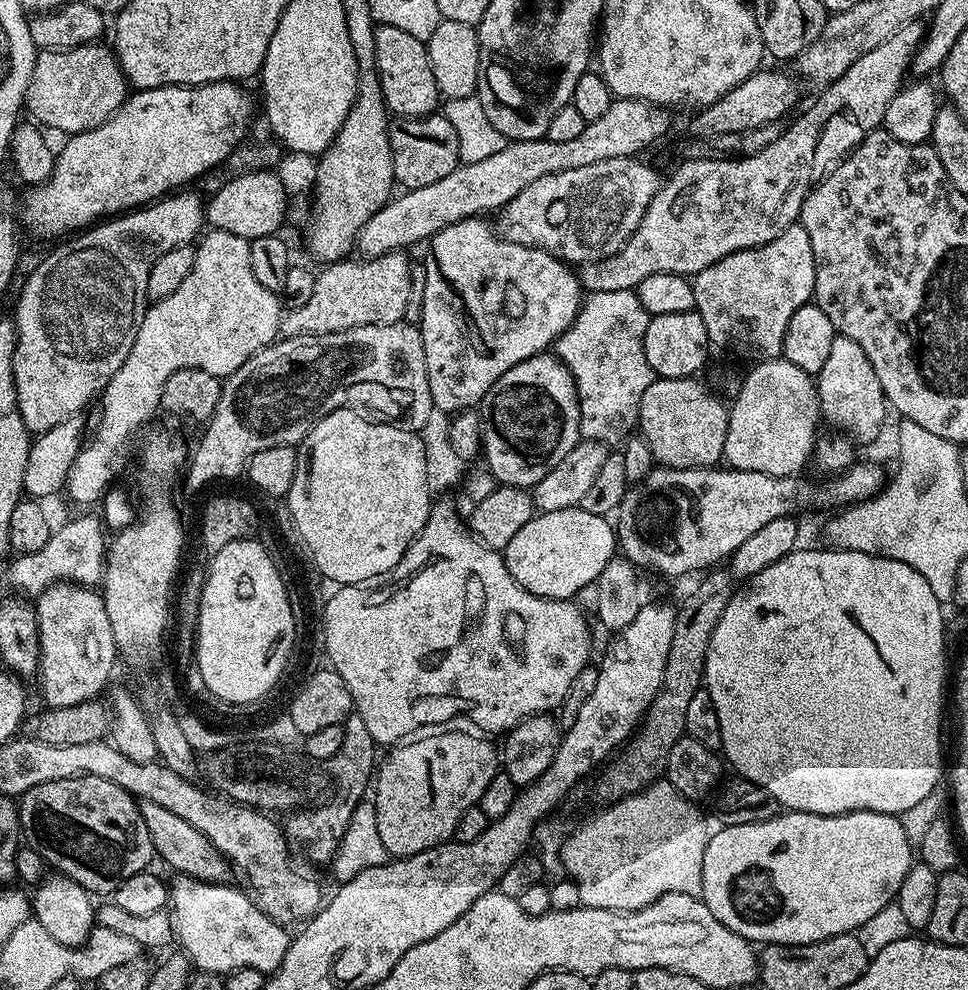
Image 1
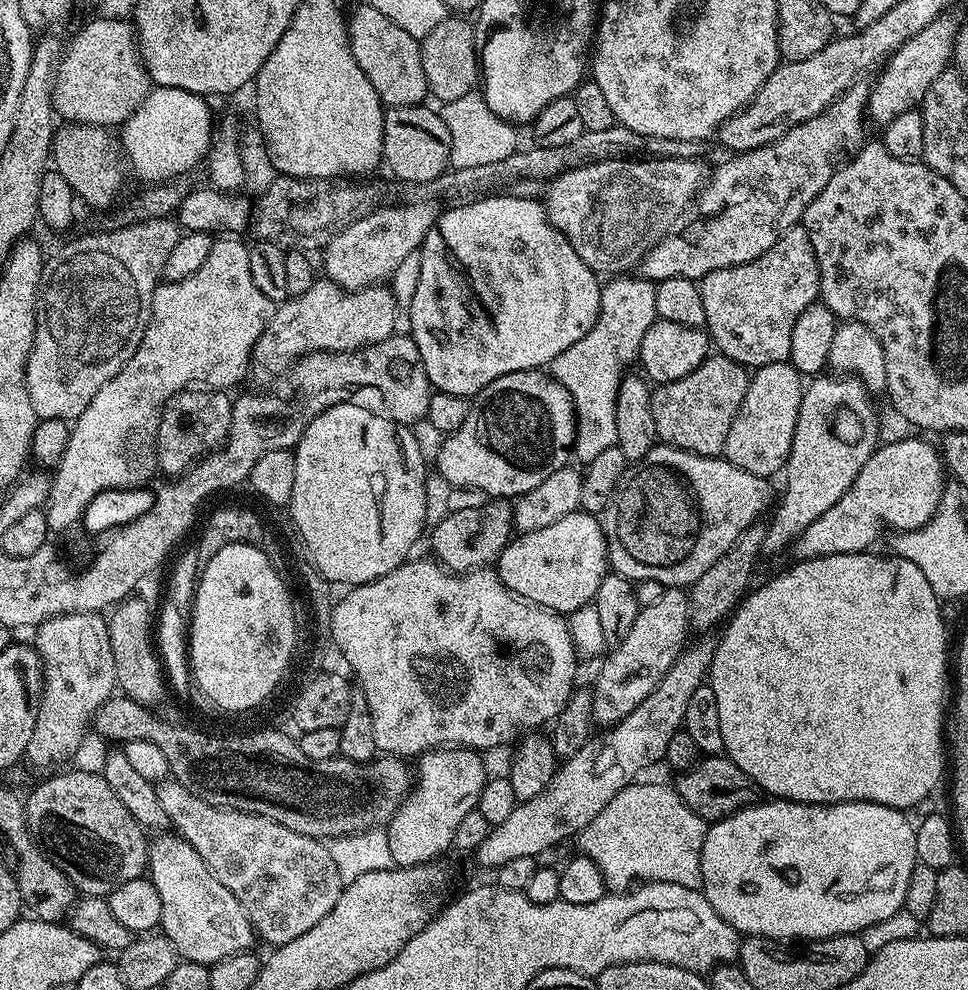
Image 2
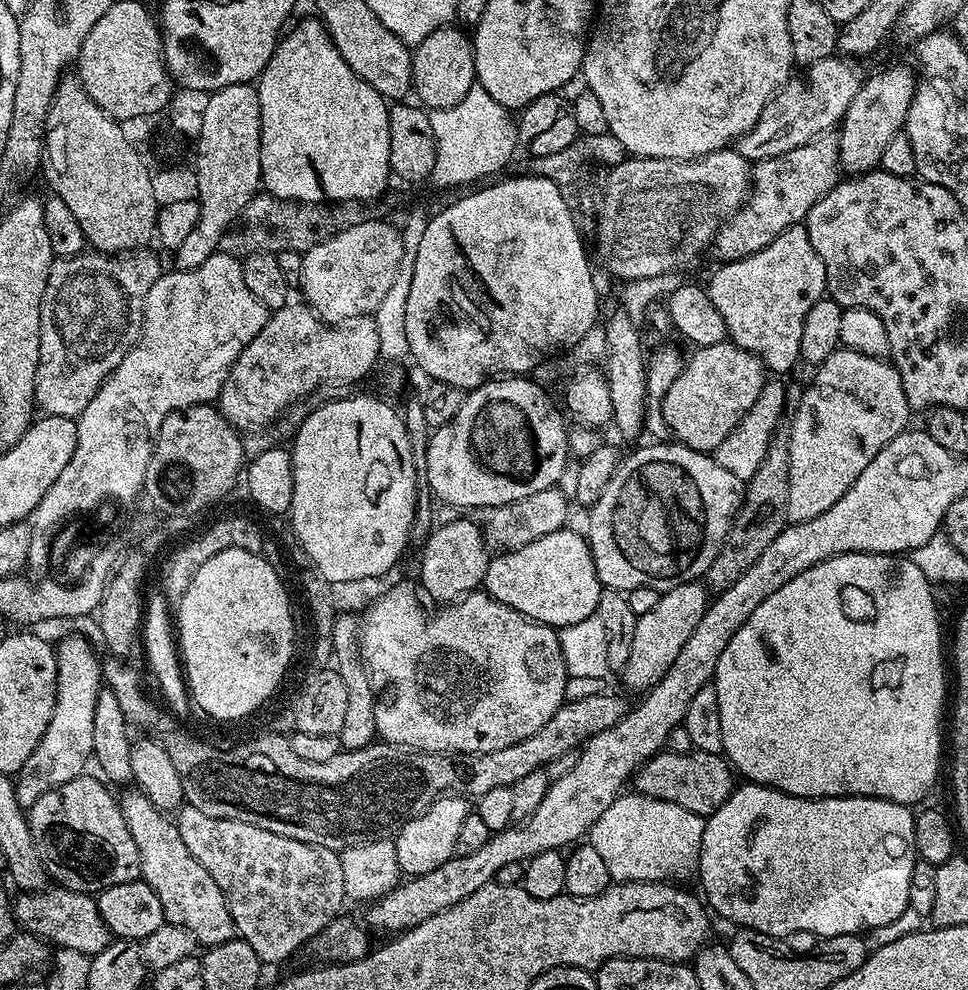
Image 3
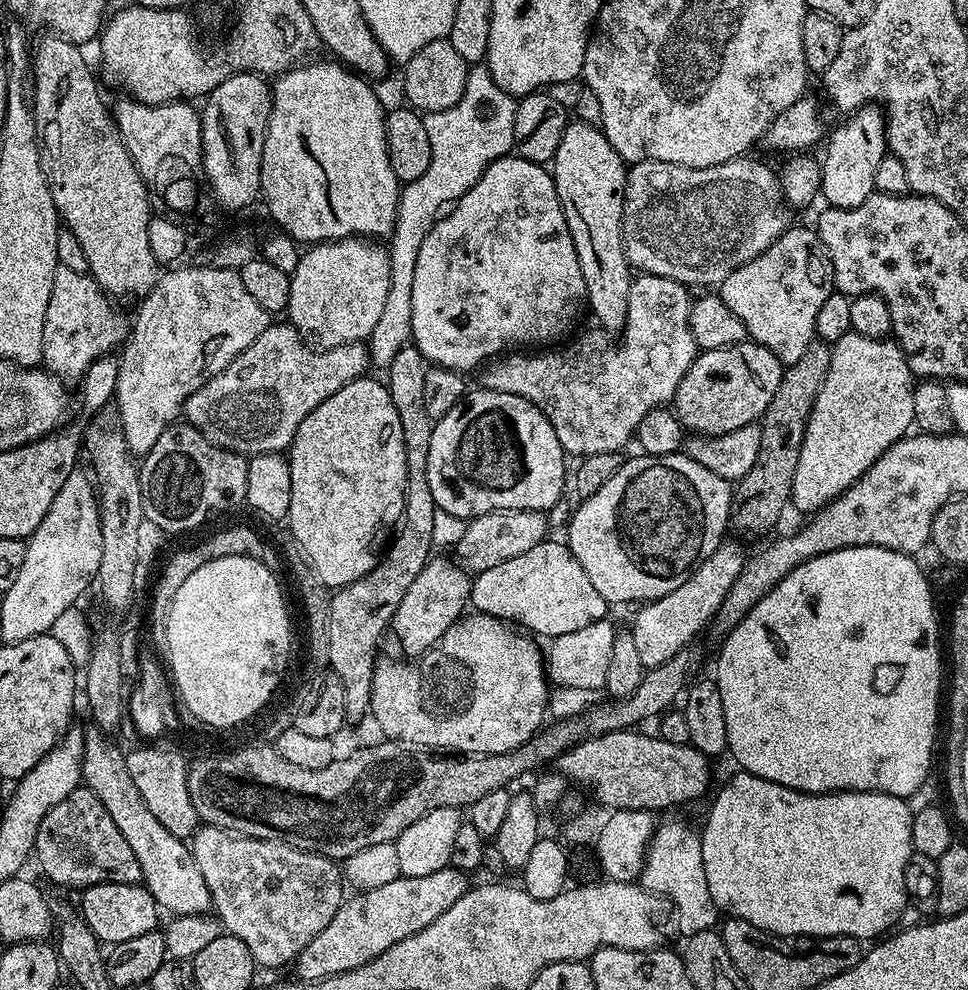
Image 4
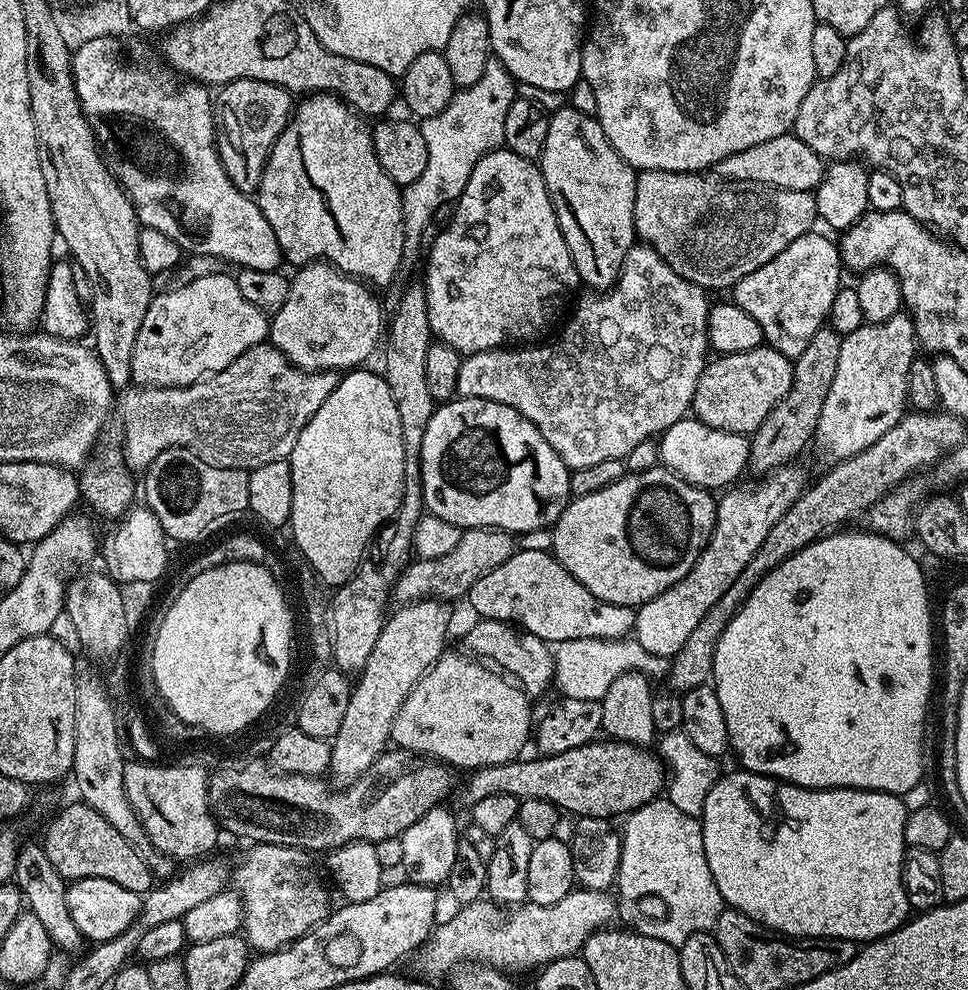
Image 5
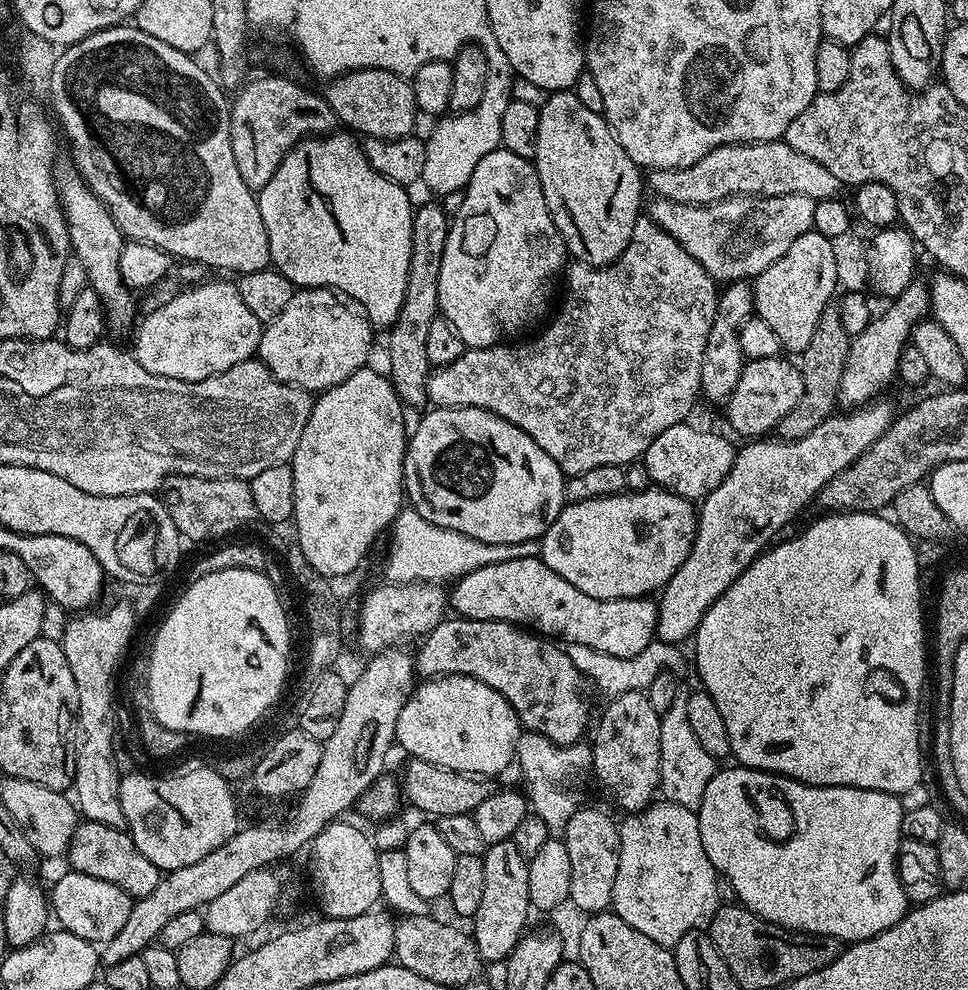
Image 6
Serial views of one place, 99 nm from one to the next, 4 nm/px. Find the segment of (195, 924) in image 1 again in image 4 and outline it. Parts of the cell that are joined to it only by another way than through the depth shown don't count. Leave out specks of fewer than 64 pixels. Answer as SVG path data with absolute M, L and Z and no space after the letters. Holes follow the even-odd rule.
M91 731L84 732L83 787L88 788L98 798L98 802L102 802L102 806L106 806L110 818L114 818L114 826L122 830L122 838L126 838L130 850L134 850L134 858L138 858L140 863L144 887L150 890L150 894L165 913L172 916L205 915L212 908L212 895L206 886L206 878L202 878L202 870L198 870L198 862L194 862L191 847L181 837L170 834L170 830L166 830L166 826L162 826L162 822L158 822L158 818L150 814L146 802L142 802L142 794L138 794L138 786L134 786L134 778L130 778L130 770L126 770L125 753L119 743L111 744L108 741L111 739L105 733Z

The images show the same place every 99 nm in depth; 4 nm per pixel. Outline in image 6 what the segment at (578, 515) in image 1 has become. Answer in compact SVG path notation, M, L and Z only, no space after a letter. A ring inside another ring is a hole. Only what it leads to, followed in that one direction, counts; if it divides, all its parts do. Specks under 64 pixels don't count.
M539 556L497 559L459 577L450 588L455 615L466 620L504 620L565 645L588 646L602 654L630 659L657 639L658 604L652 598L609 602L582 594L562 574L554 574Z

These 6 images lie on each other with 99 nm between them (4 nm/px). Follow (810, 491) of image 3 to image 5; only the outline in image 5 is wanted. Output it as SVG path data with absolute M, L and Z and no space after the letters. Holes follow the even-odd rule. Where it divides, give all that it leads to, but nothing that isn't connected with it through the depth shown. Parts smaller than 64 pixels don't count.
M907 314L877 324L865 322L854 334L843 337L838 370L834 370L830 394L822 405L822 418L818 418L815 447L820 447L830 461L839 462L862 454L866 446L874 446L909 411L908 371L917 356L914 322Z

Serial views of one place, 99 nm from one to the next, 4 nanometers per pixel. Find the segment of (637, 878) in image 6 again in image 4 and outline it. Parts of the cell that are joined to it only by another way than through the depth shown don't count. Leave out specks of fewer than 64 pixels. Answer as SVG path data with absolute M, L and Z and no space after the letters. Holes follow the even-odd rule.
M670 820L666 823L663 821L657 827L638 878L645 891L670 898L676 910L676 924L683 937L687 938L715 927L718 909L706 881L700 835L686 823Z

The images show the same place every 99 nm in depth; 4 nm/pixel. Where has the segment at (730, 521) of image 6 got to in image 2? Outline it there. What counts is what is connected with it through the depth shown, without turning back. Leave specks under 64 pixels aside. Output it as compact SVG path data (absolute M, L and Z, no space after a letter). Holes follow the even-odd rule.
M665 587L661 592L664 592L661 596L654 597L649 604L647 601L641 607L638 618L634 618L634 626L630 626L630 634L626 634L623 642L615 645L609 651L612 653L608 652L603 657L603 660L605 659L604 665L601 666L600 673L596 676L596 686L594 685L591 689L593 696L592 719L597 725L611 726L616 724L622 718L626 718L626 714L634 711L646 698L650 698L650 694L654 694L654 690L662 682L662 678L666 678L670 666L674 666L674 662L689 643L688 592L683 588L670 587Z

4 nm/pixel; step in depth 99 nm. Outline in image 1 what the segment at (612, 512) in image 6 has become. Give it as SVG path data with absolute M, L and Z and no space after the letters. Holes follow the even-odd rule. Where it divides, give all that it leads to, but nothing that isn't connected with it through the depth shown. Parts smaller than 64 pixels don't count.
M853 462L850 467L845 468L843 472L833 475L825 484L820 484L817 488L811 488L806 481L800 480L804 478L797 478L796 476L775 476L774 474L762 474L761 472L751 472L750 470L738 470L731 466L713 466L710 468L665 468L663 466L653 467L650 474L646 474L646 478L642 478L640 484L634 484L629 487L628 491L624 493L622 502L618 509L618 515L614 520L614 527L616 530L616 538L618 541L619 551L641 570L653 568L656 572L661 572L664 576L688 576L691 572L696 572L699 568L703 570L711 569L719 562L727 561L734 550L738 550L738 546L742 546L742 542L746 542L746 538L750 538L750 534L754 534L757 530L762 530L762 526L766 526L770 522L774 522L774 518L782 518L783 516L792 516L796 514L799 508L804 508L808 503L812 503L816 508L832 508L828 510L836 510L841 506L851 506L859 504L862 500L868 500L875 496L881 488L885 487L886 476L884 480L884 472L876 464L860 464L860 462Z

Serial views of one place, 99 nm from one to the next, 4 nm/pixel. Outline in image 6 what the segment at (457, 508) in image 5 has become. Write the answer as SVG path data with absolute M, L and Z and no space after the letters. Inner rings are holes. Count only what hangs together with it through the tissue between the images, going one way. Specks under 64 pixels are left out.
M433 407L431 411L421 418L413 432L411 429L404 449L404 491L412 509L434 522L434 526L458 530L493 546L539 540L566 503L566 474L558 462L530 434L498 414L481 408Z

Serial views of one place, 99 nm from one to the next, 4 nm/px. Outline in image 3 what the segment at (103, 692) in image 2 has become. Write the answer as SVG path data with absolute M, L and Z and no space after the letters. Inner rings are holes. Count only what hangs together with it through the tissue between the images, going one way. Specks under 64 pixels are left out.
M68 635L55 645L58 662L56 702L50 726L42 734L42 742L26 758L26 766L18 774L16 797L24 809L30 809L50 790L66 786L74 778L85 775L87 764L92 760L94 750L94 706L102 687L101 663L97 649L82 635Z

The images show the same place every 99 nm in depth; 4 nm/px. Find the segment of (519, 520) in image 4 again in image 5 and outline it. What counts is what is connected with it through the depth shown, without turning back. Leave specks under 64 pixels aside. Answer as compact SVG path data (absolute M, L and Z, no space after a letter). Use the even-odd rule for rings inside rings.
M469 528L461 531L458 546L450 554L433 560L413 559L408 567L396 579L394 589L395 599L400 599L401 605L417 600L433 599L441 602L453 602L467 597L468 592L482 578L482 574L490 574L494 566L502 566L506 558L517 551L513 533L504 532L501 528Z

